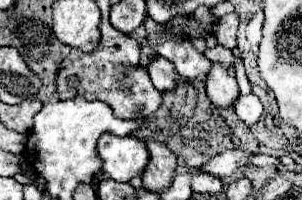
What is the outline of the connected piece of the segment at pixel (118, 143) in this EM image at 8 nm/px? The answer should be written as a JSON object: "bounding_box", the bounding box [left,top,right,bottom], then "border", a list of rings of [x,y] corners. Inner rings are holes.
{"bounding_box":[97,134,149,182],"border":[[[103,134],[97,142],[99,156],[103,160],[103,172],[117,180],[129,182],[135,176],[141,176],[149,164],[149,150],[145,142],[133,136],[113,136]]]}

